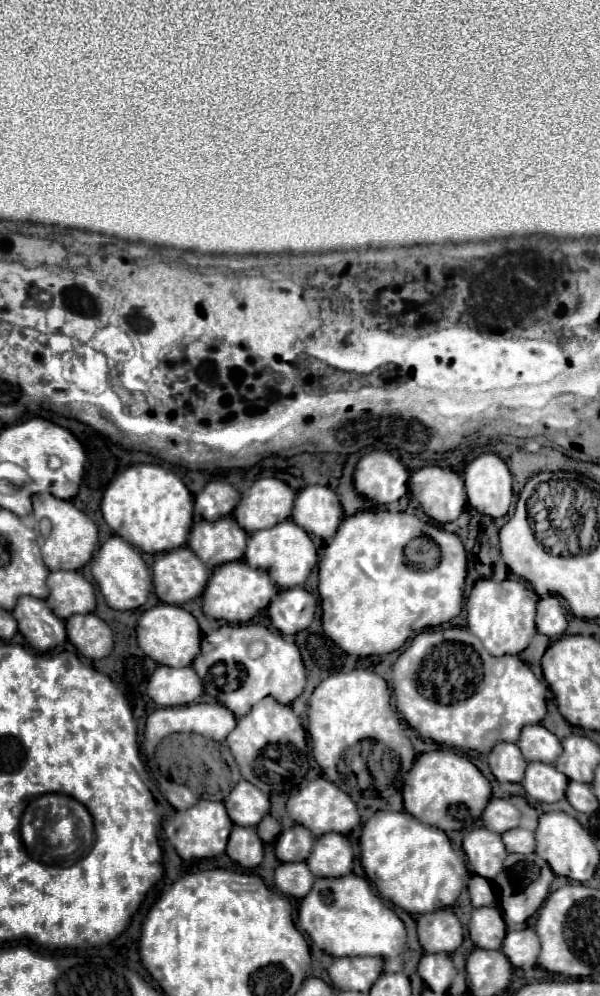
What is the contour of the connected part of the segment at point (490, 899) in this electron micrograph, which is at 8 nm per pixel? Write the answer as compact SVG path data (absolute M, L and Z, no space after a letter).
M473 875L469 879L467 889L469 889L469 897L471 897L473 907L483 907L483 905L493 905L495 903L495 895L493 895L493 889L491 889L487 879Z

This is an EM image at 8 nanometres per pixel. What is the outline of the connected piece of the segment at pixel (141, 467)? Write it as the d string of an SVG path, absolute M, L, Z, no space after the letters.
M135 464L117 473L105 489L101 511L105 523L133 547L161 553L183 547L193 524L193 495L172 470L157 464Z

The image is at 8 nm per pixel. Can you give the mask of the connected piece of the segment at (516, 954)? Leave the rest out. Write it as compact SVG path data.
M521 929L521 931L509 931L501 951L509 957L513 967L531 969L537 963L539 953L539 939L533 929Z

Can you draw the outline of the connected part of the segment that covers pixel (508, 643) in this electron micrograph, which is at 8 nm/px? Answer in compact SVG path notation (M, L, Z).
M479 579L471 595L467 599L467 629L481 639L485 649L495 655L519 655L525 651L537 633L535 629L535 595L515 579L493 581L493 579Z

